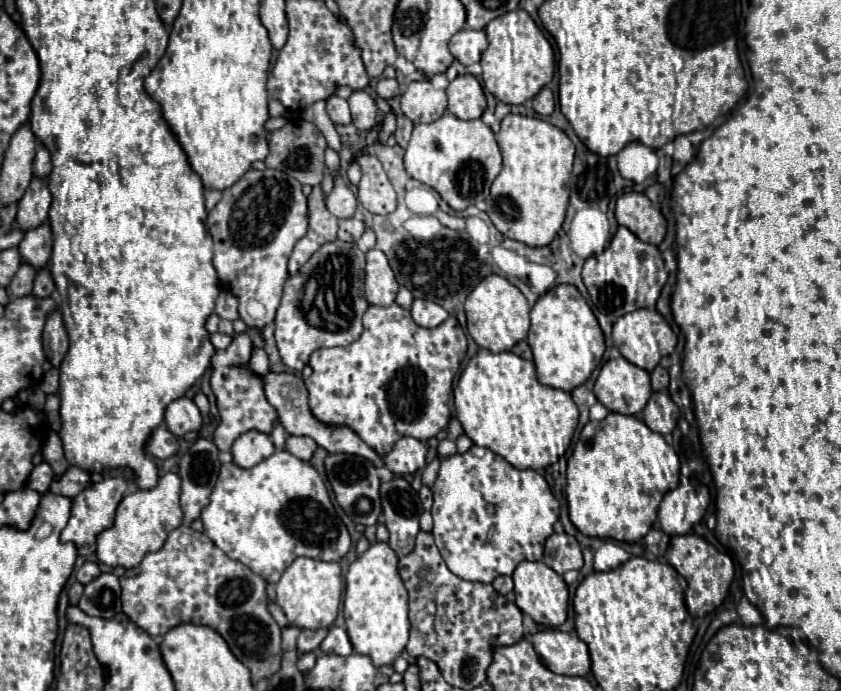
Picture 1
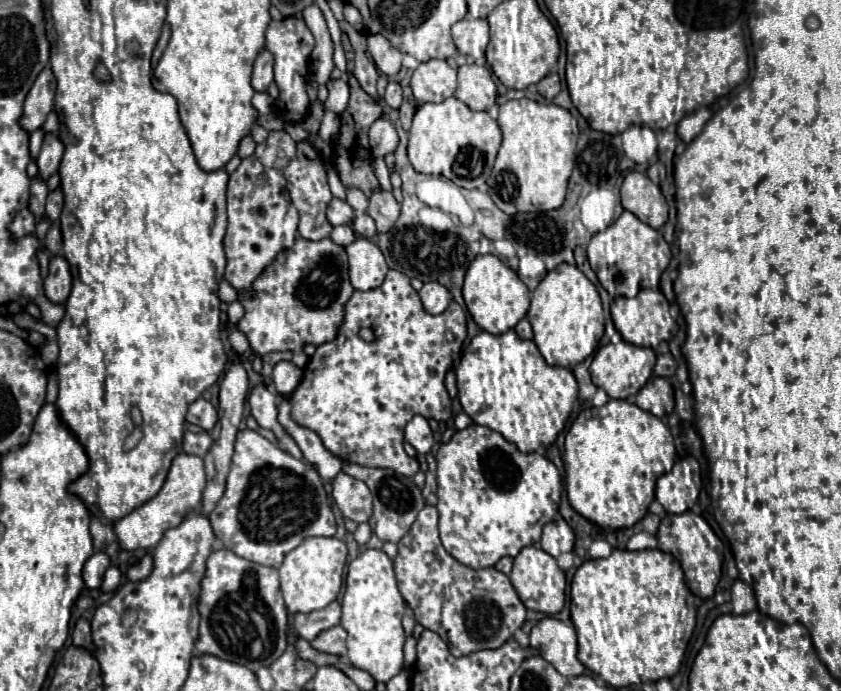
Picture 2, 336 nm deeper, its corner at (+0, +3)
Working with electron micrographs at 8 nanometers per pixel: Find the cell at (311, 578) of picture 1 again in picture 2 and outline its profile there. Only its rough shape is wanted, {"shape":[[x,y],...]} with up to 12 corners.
{"shape":[[304,539],[280,571],[290,613],[332,603],[342,587],[346,545]]}

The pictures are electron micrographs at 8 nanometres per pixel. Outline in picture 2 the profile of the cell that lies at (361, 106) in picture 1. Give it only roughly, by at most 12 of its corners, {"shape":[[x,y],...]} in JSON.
{"shape":[[388,119],[370,127],[370,149],[374,157],[394,153],[398,133]]}

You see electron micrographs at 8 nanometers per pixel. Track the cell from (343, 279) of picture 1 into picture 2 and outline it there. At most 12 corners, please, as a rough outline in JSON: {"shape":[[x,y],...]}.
{"shape":[[296,237],[238,299],[257,353],[336,337],[344,247]]}

